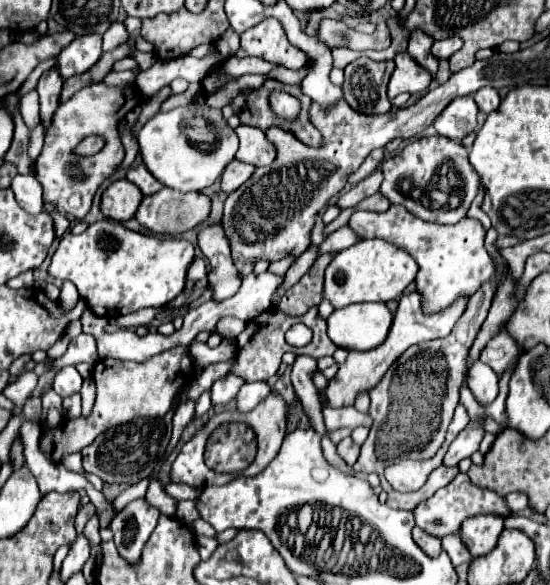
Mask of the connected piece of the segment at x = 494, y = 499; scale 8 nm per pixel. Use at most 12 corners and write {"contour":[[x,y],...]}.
{"contour":[[458,474],[414,510],[432,536],[476,514],[510,516],[506,498]]}

